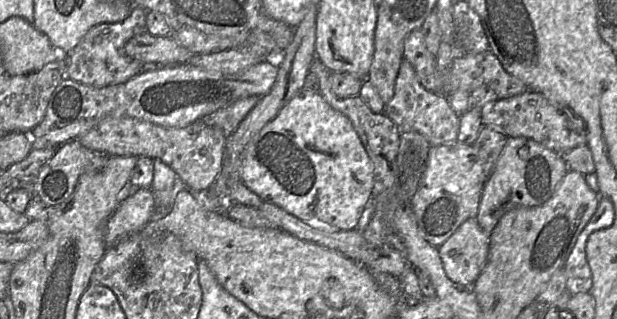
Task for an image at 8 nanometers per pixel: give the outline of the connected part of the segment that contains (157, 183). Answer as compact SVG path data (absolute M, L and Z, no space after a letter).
M160 158L153 159L154 176L150 186L156 202L156 208L169 212L175 201L177 192L183 189L182 180L175 171Z

